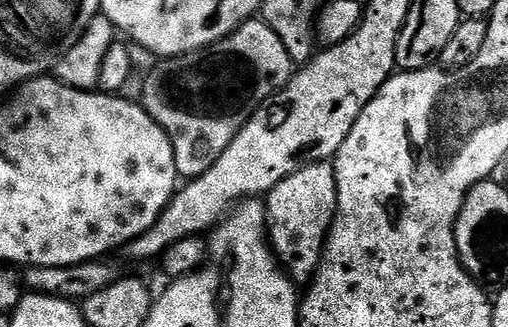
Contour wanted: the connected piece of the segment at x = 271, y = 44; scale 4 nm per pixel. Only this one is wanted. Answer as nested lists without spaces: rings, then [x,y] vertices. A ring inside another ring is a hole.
[[[249,19],[239,25],[234,32],[197,53],[187,53],[181,57],[161,60],[146,74],[145,93],[142,100],[144,110],[164,129],[174,151],[174,163],[181,178],[201,177],[214,163],[218,155],[234,143],[234,135],[254,115],[254,111],[267,103],[273,95],[285,89],[292,78],[294,66],[282,39],[263,19]]]

